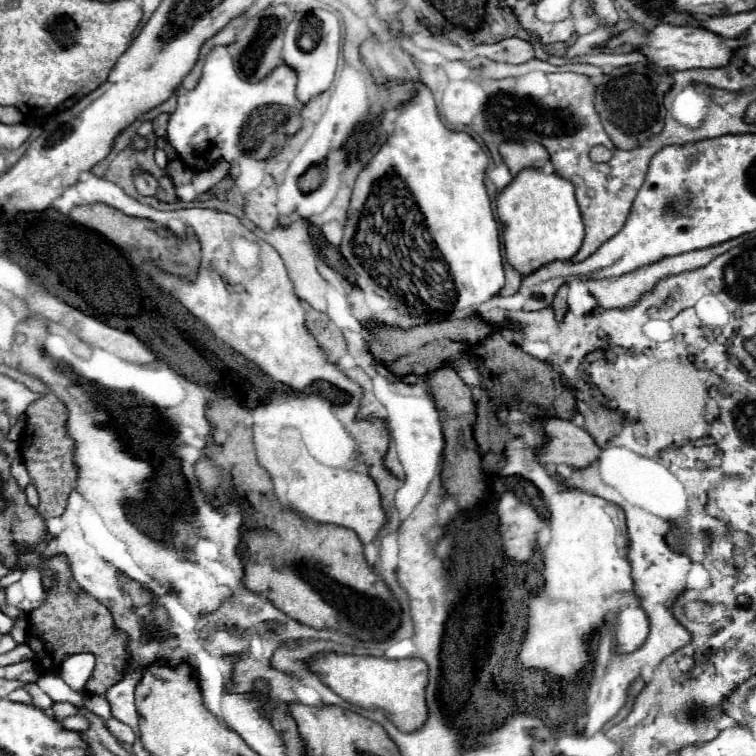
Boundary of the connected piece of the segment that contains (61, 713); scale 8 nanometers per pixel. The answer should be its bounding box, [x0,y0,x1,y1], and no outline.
[54,703,78,719]

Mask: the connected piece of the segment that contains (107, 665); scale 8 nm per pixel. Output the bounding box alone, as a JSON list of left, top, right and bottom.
[28,557,128,695]

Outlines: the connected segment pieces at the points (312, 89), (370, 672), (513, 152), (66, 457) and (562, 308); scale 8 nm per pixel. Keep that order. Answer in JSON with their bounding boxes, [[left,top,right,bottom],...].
[[284,9,340,103],[314,653,428,733],[500,143,548,177],[20,395,76,519],[554,285,568,321]]

